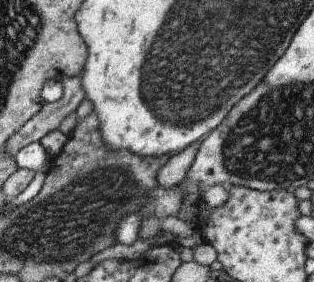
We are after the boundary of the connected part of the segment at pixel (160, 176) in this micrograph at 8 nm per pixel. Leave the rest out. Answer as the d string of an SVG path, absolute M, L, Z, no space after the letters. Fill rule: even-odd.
M204 133L187 145L183 150L172 155L156 173L156 182L165 190L170 190L175 187L184 177L189 166L193 162L198 147L201 145L206 134Z

